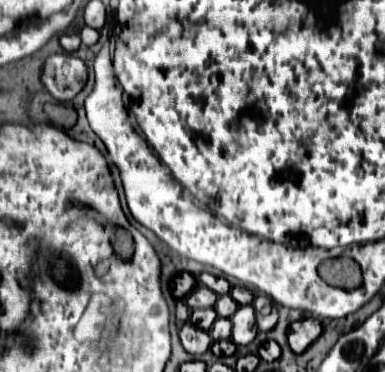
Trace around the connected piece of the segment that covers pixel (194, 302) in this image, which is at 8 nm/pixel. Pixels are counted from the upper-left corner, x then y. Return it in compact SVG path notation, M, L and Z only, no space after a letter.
M198 285L184 301L186 301L186 305L190 307L190 309L206 309L206 307L214 307L214 303L216 303L216 299L218 299L218 295L214 293L214 291L210 291L208 287L204 287L204 285Z

